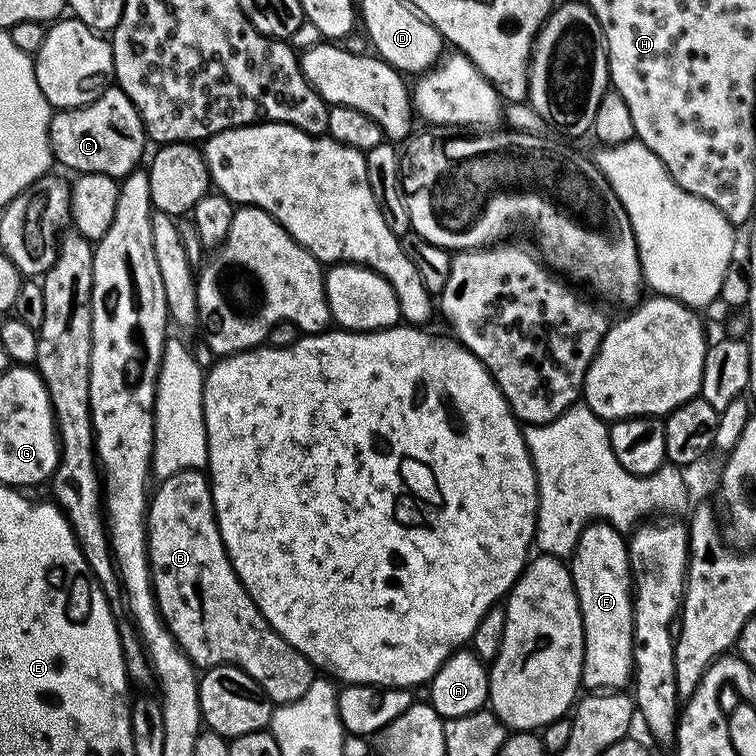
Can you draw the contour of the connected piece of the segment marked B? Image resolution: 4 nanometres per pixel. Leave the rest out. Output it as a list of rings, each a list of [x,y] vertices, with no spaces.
[[[187,468],[173,476],[163,477],[157,484],[160,485],[157,488],[155,485],[148,501],[148,562],[152,566],[152,586],[156,594],[156,604],[160,607],[160,616],[164,619],[164,624],[170,630],[170,634],[176,640],[178,647],[186,653],[188,659],[196,665],[197,669],[207,670],[217,668],[219,664],[232,664],[246,674],[250,674],[250,678],[254,678],[254,682],[258,682],[258,686],[262,686],[262,690],[272,699],[273,705],[289,704],[302,698],[302,694],[306,694],[306,690],[310,690],[312,685],[314,679],[313,666],[305,656],[298,654],[298,650],[294,650],[294,646],[290,646],[290,642],[286,642],[275,632],[270,626],[270,622],[266,622],[266,618],[262,618],[258,606],[254,606],[250,594],[236,577],[236,571],[226,554],[226,546],[222,542],[222,534],[218,530],[216,511],[212,501],[212,486],[208,482],[207,475],[201,469]]]

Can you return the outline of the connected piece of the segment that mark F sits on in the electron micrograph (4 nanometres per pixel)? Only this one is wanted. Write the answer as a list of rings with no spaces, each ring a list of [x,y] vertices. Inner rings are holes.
[[[593,522],[580,531],[570,557],[572,581],[584,627],[584,661],[580,683],[588,690],[624,690],[634,676],[634,614],[632,569],[628,567],[625,533],[613,524]]]

